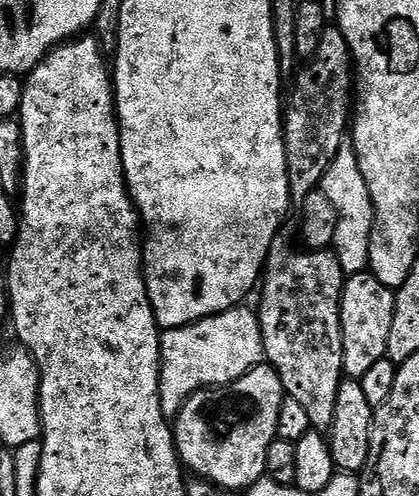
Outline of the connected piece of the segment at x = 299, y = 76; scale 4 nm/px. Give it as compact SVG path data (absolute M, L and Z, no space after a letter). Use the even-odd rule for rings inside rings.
M339 27L324 28L318 51L295 74L295 81L292 94L289 97L287 94L286 112L282 117L284 146L292 192L304 195L323 182L350 129L350 114L354 109L354 62L346 35L342 35Z

